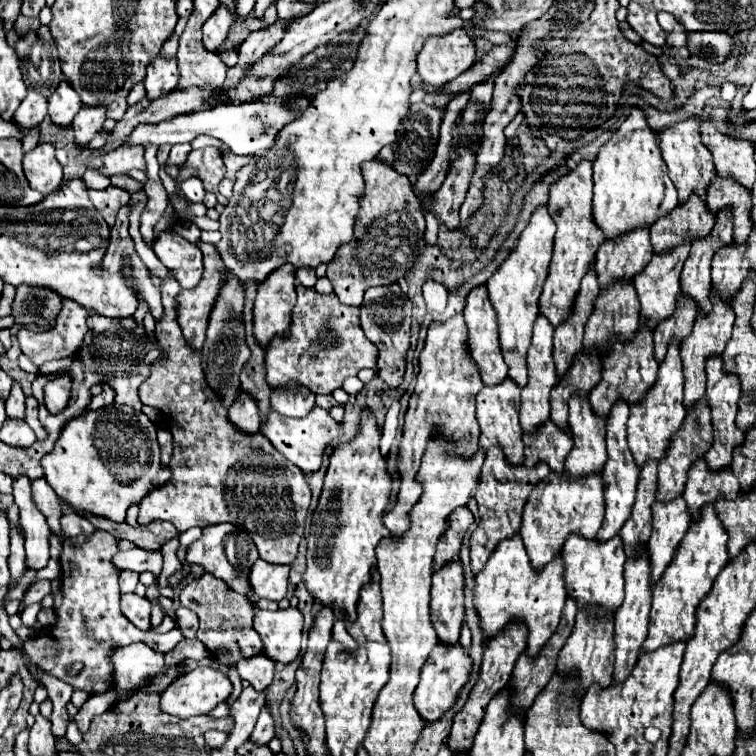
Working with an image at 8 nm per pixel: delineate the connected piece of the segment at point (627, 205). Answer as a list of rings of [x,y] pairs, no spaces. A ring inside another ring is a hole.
[[[631,106],[629,118],[615,130],[609,142],[605,142],[593,162],[593,182],[595,182],[595,194],[593,194],[593,216],[599,228],[605,232],[605,238],[615,238],[631,228],[637,226],[651,226],[655,222],[655,216],[663,216],[663,212],[669,212],[679,204],[675,186],[671,184],[671,178],[667,176],[667,164],[661,156],[661,148],[657,142],[657,132],[649,128],[647,114],[639,106]]]

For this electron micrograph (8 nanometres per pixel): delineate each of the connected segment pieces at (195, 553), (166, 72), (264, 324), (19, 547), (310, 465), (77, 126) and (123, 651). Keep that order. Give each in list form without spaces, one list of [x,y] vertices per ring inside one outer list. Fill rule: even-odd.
[[[213,524],[203,528],[203,536],[189,544],[187,560],[193,564],[201,564],[205,572],[211,572],[217,578],[223,578],[235,592],[245,592],[245,596],[251,598],[251,588],[247,584],[247,570],[251,570],[251,564],[259,558],[257,548],[247,532],[235,528],[233,524]]]
[[[159,54],[149,66],[147,66],[147,76],[145,76],[145,90],[149,98],[157,98],[161,92],[171,92],[175,90],[179,82],[179,68],[177,60],[171,56]]]
[[[283,264],[259,284],[253,308],[253,332],[263,348],[277,334],[285,334],[295,306],[295,268]]]
[[[11,530],[11,556],[9,556],[9,570],[13,580],[19,578],[25,570],[25,548],[23,548],[23,536],[17,534],[17,530]]]
[[[315,406],[303,418],[287,418],[287,416],[281,416],[275,410],[271,410],[269,416],[267,416],[267,420],[261,422],[261,432],[271,440],[271,444],[275,444],[275,448],[291,464],[295,464],[303,472],[315,472],[315,470],[319,470],[323,448],[329,446],[329,442],[333,442],[335,438],[341,436],[339,424],[323,408],[319,408],[319,406]]]
[[[83,106],[79,114],[73,120],[73,130],[75,130],[75,142],[77,146],[85,146],[99,128],[103,128],[105,122],[105,106]]]
[[[143,642],[115,648],[109,658],[117,690],[139,690],[165,666],[165,654],[153,652]]]

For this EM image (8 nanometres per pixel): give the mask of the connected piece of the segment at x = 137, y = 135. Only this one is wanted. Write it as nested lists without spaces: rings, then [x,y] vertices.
[[[257,100],[257,102],[247,102],[247,104],[223,104],[223,106],[217,106],[217,108],[211,108],[211,110],[175,116],[175,118],[163,120],[159,124],[139,124],[125,138],[125,142],[127,144],[143,144],[143,146],[147,146],[147,144],[161,146],[161,144],[191,142],[199,134],[209,134],[209,136],[225,142],[233,150],[233,154],[253,156],[259,150],[271,148],[277,132],[285,124],[289,124],[297,114],[299,112],[291,112],[291,110],[283,108],[283,104],[279,100],[271,100],[271,102]]]

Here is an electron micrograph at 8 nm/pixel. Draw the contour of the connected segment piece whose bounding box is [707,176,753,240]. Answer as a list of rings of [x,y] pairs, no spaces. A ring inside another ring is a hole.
[[[713,176],[707,186],[707,206],[711,212],[719,212],[723,204],[735,204],[735,236],[733,240],[747,240],[753,224],[751,224],[751,204],[753,192],[743,188],[731,176]]]

